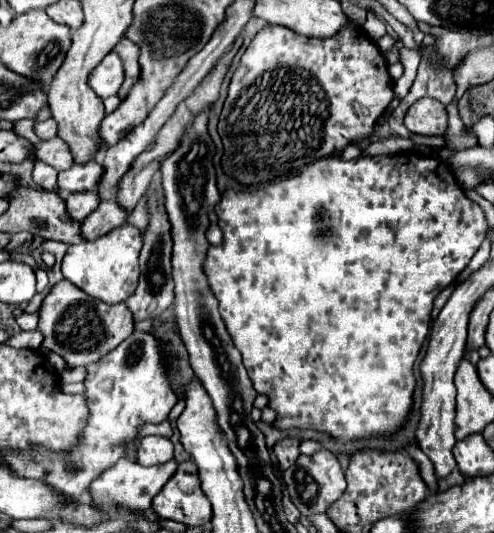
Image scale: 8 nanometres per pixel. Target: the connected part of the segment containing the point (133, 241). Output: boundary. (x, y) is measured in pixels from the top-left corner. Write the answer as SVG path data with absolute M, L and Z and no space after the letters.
M124 224L122 228L114 228L114 232L108 232L106 236L100 236L92 242L70 246L62 260L62 274L66 280L82 288L88 296L98 298L106 304L118 304L124 302L130 294L134 294L134 288L138 286L140 250L142 250L140 230L136 226Z

